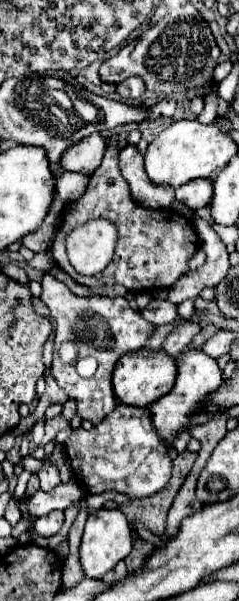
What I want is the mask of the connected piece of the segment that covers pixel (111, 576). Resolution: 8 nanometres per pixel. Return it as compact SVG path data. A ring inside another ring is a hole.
M119 562L111 572L107 572L101 580L107 582L107 584L113 584L113 582L119 582L123 576L127 574L127 568L125 568L125 562Z

